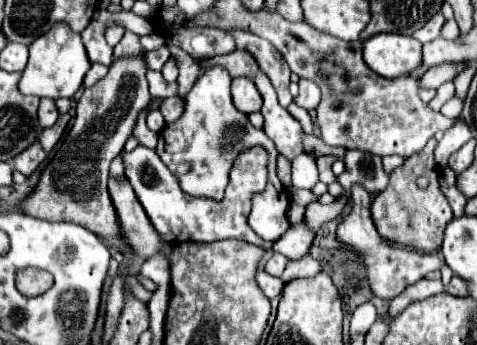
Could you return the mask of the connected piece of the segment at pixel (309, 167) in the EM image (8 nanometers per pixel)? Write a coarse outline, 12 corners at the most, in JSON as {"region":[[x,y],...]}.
{"region":[[313,155],[293,159],[293,187],[311,189],[319,181]]}

